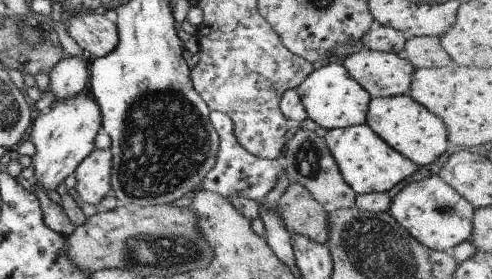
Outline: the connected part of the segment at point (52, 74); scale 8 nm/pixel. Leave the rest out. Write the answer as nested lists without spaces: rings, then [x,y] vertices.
[[[66,54],[51,67],[48,71],[48,89],[55,97],[53,104],[79,95],[88,82],[88,67],[89,62],[84,57],[69,57]]]

